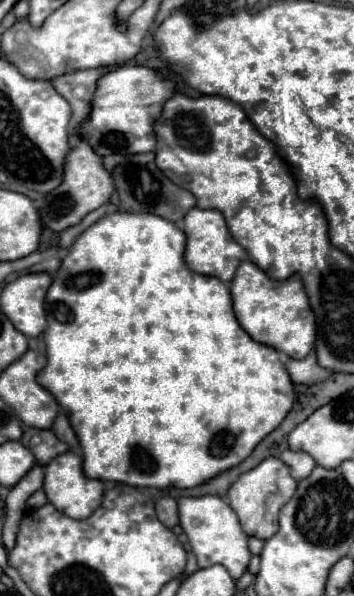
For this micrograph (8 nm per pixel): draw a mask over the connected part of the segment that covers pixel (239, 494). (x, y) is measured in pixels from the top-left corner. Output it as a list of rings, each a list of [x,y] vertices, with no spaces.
[[[267,457],[251,471],[241,473],[239,479],[231,485],[227,497],[229,497],[231,509],[239,517],[245,533],[259,537],[259,539],[269,539],[269,537],[273,537],[273,533],[277,533],[279,509],[289,501],[289,497],[293,497],[295,489],[297,489],[297,481],[293,477],[289,477],[287,465],[277,457]]]

